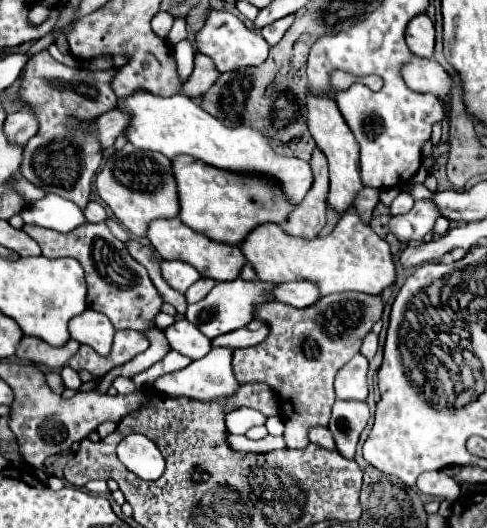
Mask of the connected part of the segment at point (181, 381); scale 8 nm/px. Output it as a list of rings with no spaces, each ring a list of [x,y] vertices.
[[[213,347],[203,359],[193,361],[189,367],[175,371],[173,375],[159,377],[155,381],[155,385],[159,387],[161,393],[167,393],[167,395],[183,395],[183,397],[205,399],[205,401],[217,399],[221,395],[233,395],[237,391],[239,383],[231,371],[231,355],[233,355],[231,347]]]

